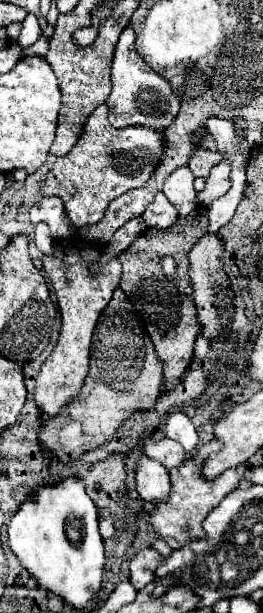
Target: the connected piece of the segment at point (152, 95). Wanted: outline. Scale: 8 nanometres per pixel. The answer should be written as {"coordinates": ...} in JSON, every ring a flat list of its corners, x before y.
{"coordinates":[[130,25,122,31,122,35,116,43,110,81,112,81,112,93,106,101,106,105,110,111,108,119,110,119,112,127,122,129,122,127,130,127,130,125,146,125,146,127,162,131,178,115,180,101,172,93,170,83,164,77,160,77,158,73,154,73,146,65,146,61,138,55,138,51,134,47,134,31]]}

